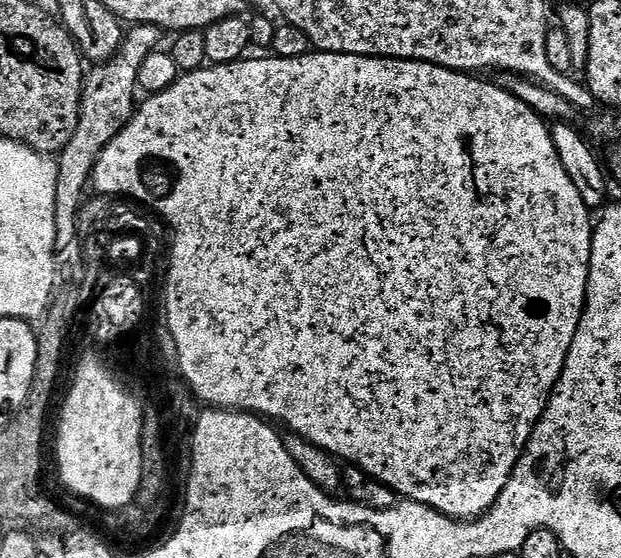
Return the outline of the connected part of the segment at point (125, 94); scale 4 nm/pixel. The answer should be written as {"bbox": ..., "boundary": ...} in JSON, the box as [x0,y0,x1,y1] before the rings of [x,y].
{"bbox":[55,25,163,249],"boundary":[[[132,25],[115,55],[110,60],[94,65],[94,69],[90,69],[84,77],[77,130],[57,160],[59,174],[55,199],[55,238],[60,249],[70,246],[71,239],[75,236],[75,227],[78,224],[80,227],[81,220],[77,214],[82,213],[85,207],[83,191],[92,183],[99,155],[134,116],[140,68],[144,60],[160,47],[161,37],[163,31],[155,25]]]}

